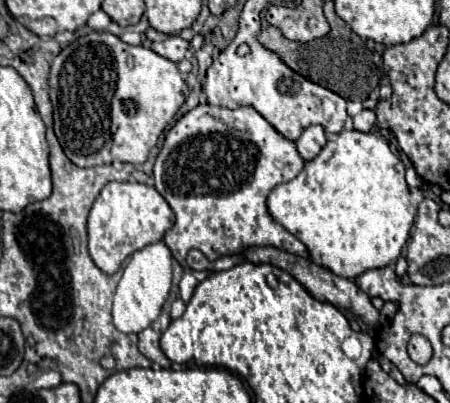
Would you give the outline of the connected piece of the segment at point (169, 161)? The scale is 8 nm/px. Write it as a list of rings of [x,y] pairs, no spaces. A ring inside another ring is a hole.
[[[208,103],[198,104],[194,110],[182,116],[168,132],[166,142],[154,164],[156,190],[166,198],[166,202],[176,214],[174,226],[164,234],[164,242],[170,248],[172,256],[182,264],[188,250],[196,248],[208,260],[214,262],[224,254],[236,254],[250,246],[274,246],[308,258],[306,246],[298,238],[294,238],[288,230],[284,230],[280,224],[276,224],[266,210],[268,192],[274,186],[292,180],[302,168],[304,168],[304,160],[300,158],[296,144],[292,140],[286,140],[254,108],[228,110]]]

